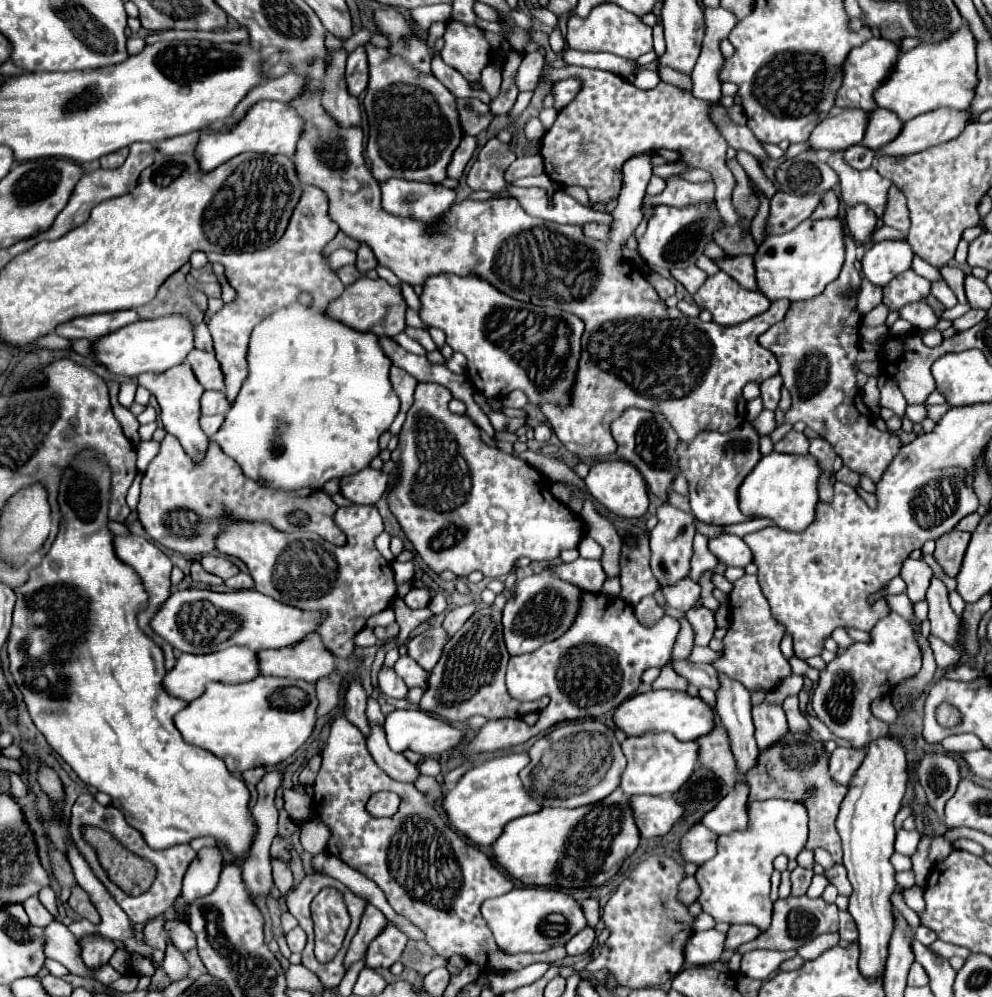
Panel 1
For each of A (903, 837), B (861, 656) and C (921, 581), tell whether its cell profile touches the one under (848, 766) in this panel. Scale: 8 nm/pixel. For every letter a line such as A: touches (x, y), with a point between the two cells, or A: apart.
A: apart
B: touches (856, 747)
C: apart

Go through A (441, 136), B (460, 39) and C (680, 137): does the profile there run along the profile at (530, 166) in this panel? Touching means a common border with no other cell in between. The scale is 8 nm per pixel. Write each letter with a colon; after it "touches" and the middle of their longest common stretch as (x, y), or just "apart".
A: apart
B: apart
C: touches (543, 162)

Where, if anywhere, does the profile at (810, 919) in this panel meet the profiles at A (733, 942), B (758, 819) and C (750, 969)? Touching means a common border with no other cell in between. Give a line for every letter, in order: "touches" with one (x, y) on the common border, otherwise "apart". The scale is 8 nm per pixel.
A: touches (750, 941)
B: touches (771, 917)
C: touches (768, 950)

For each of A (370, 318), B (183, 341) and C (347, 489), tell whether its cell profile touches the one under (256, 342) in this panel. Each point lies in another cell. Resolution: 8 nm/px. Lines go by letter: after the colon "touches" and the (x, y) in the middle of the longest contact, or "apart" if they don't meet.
A: touches (349, 326)
B: apart
C: touches (354, 473)

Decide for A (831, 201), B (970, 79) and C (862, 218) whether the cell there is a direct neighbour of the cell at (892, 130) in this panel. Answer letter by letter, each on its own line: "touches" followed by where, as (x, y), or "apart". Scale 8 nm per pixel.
A: apart
B: touches (894, 112)
C: apart

